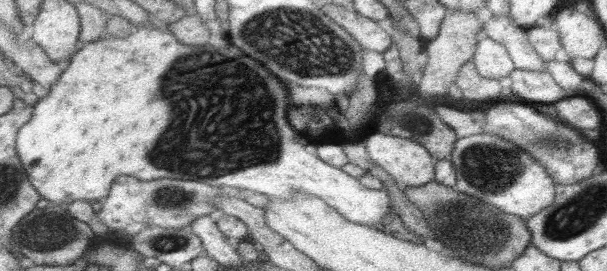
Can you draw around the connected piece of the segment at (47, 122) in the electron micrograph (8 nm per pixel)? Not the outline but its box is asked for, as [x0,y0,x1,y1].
[16,23,392,227]

